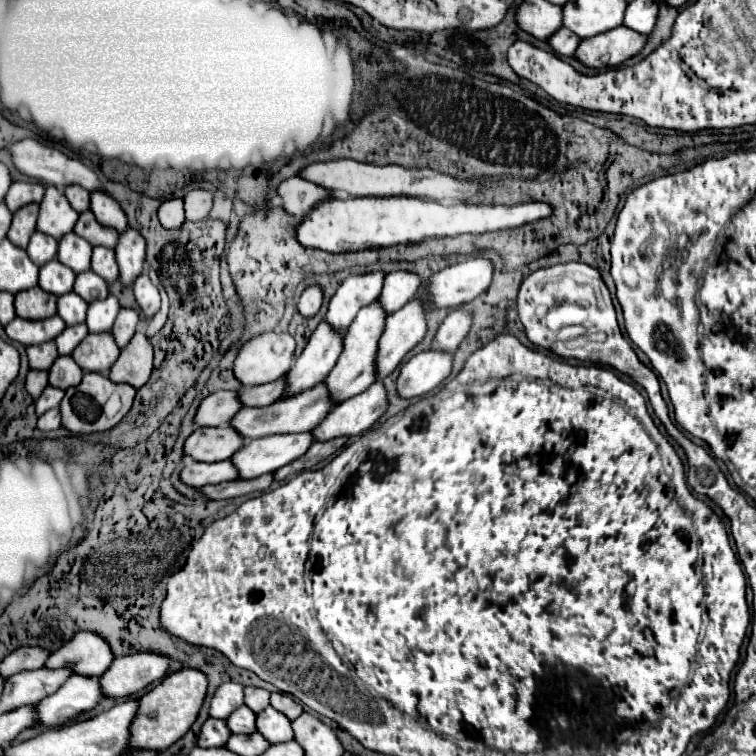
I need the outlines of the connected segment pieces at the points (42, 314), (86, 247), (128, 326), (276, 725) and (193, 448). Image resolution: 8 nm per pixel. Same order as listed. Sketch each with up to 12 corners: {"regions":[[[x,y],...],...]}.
{"regions":[[[40,286],[16,294],[16,316],[56,314],[56,296]],[[70,232],[58,242],[58,260],[74,274],[90,268],[92,244]],[[122,308],[112,328],[124,348],[134,336],[140,312]],[[272,706],[258,714],[258,732],[272,744],[294,738],[292,722]],[[232,426],[198,428],[184,452],[198,462],[230,460],[244,446]]]}

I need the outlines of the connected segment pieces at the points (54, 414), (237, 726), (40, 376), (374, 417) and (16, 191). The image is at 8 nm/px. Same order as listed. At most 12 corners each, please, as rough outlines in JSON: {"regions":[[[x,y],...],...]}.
{"regions":[[[52,408],[38,418],[40,430],[60,426],[60,410]],[[240,706],[228,718],[234,734],[254,734],[256,714]],[[30,370],[26,376],[26,390],[38,398],[48,386],[46,370]],[[386,388],[368,390],[338,404],[316,440],[370,430],[388,408]],[[14,182],[4,198],[14,212],[42,202],[44,186]]]}

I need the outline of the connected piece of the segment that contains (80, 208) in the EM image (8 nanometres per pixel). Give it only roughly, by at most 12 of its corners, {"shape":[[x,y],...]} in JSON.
{"shape":[[66,186],[64,196],[76,212],[90,208],[90,192]]}

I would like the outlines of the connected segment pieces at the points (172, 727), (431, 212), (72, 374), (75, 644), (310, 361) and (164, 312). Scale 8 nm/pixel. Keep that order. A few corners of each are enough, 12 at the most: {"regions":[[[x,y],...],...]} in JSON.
{"regions":[[[182,668],[140,698],[130,748],[166,750],[194,724],[208,692]],[[326,200],[298,242],[352,252],[512,230],[546,202]],[[58,356],[50,384],[66,390],[78,386],[82,368],[72,356]],[[92,630],[74,632],[54,650],[50,668],[100,676],[114,660]],[[320,322],[288,372],[296,394],[322,382],[344,348],[344,332]],[[162,286],[162,308],[150,318],[146,336],[162,330],[168,316],[168,296]]]}

